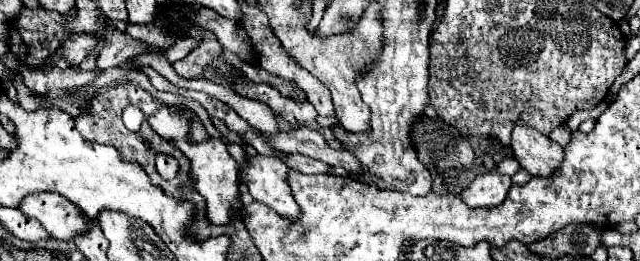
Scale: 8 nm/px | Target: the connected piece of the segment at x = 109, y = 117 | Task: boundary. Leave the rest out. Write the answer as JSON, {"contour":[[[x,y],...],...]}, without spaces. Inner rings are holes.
{"contour":[[[125,83],[125,85],[119,85],[119,87],[111,87],[111,89],[101,89],[99,95],[93,99],[91,103],[91,113],[81,113],[77,119],[75,119],[75,129],[87,139],[87,141],[95,141],[95,143],[105,143],[105,145],[113,145],[117,147],[123,157],[127,159],[133,159],[137,163],[141,163],[145,167],[145,171],[149,173],[149,179],[153,179],[153,183],[161,183],[161,175],[157,173],[155,169],[155,153],[171,153],[173,155],[173,145],[169,145],[169,141],[161,141],[161,137],[157,137],[157,133],[153,133],[153,129],[149,129],[149,121],[145,119],[141,129],[137,133],[129,131],[125,125],[123,125],[123,119],[121,119],[121,113],[125,107],[129,105],[137,105],[139,109],[143,109],[145,117],[151,117],[157,109],[161,109],[161,101],[153,99],[145,89],[141,89],[139,85],[135,83]],[[145,143],[151,143],[151,147],[145,147]]]}

